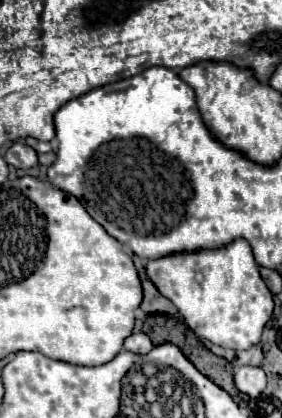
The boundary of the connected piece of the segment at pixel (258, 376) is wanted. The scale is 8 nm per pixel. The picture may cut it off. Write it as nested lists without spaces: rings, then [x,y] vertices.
[[[250,365],[238,367],[234,371],[234,379],[236,387],[250,397],[258,397],[266,387],[266,373],[260,367],[250,367]]]

